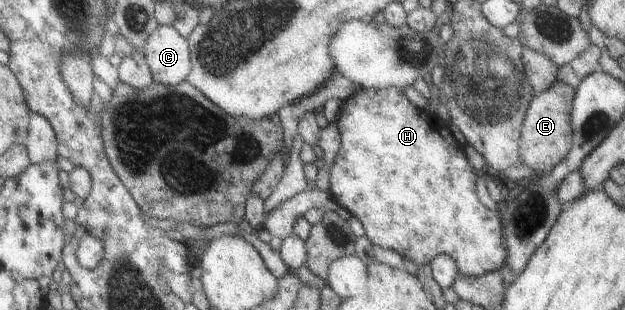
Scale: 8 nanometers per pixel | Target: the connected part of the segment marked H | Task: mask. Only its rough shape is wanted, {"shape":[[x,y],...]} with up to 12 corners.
{"shape":[[403,89],[342,101],[328,193],[365,237],[505,267],[459,135]]}

